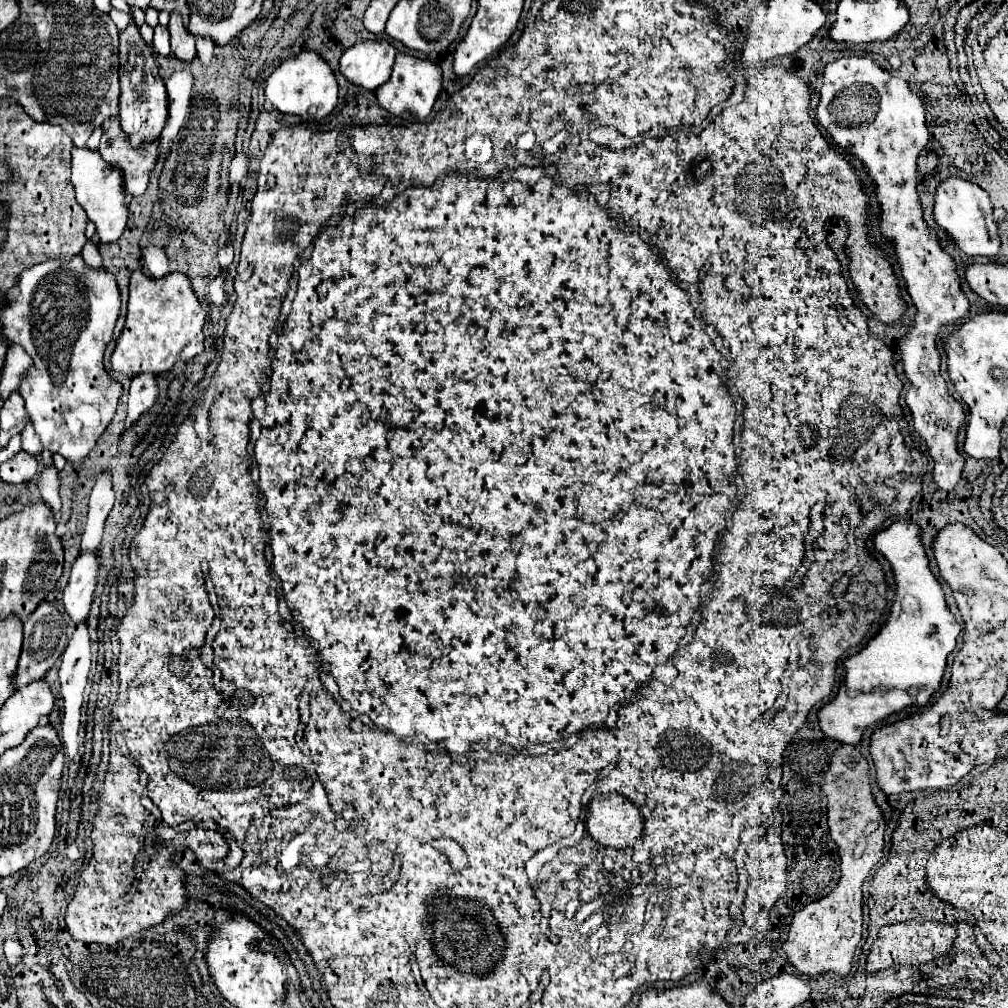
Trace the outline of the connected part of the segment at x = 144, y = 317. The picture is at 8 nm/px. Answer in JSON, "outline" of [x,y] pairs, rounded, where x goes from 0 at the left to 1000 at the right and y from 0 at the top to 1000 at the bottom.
{"outline":[[[134,269],[128,283],[126,320],[110,354],[110,366],[126,374],[138,370],[164,370],[172,366],[176,358],[188,358],[201,348],[201,320],[203,309],[186,273],[168,271],[160,277],[148,277],[140,269]]]}

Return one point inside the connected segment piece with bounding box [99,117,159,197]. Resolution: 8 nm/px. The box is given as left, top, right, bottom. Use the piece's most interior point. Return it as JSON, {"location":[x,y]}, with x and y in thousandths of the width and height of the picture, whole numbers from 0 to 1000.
{"location":[134,164]}

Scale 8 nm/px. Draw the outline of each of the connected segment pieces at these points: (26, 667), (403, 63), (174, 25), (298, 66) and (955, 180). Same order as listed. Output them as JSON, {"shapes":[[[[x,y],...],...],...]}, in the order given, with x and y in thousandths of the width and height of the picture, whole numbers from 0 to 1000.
{"shapes":[[[[43,596],[25,616],[23,616],[23,648],[19,654],[15,678],[17,682],[23,682],[35,674],[41,674],[61,652],[64,640],[66,640],[66,612],[63,606],[59,606],[55,600]]],[[[396,53],[392,59],[392,64],[390,64],[388,78],[372,90],[372,96],[374,96],[374,102],[388,114],[392,114],[392,116],[406,114],[410,118],[420,120],[426,116],[436,90],[438,90],[438,68],[432,63]]],[[[170,13],[168,21],[168,33],[170,33],[170,53],[188,63],[193,59],[193,37],[186,33],[186,27],[180,21],[180,15]]],[[[299,51],[293,57],[279,61],[263,82],[265,98],[283,114],[297,114],[301,118],[320,118],[334,104],[334,78],[328,66],[313,51]]],[[[939,176],[930,184],[928,201],[926,201],[926,217],[928,221],[943,235],[943,239],[961,255],[985,255],[991,251],[991,233],[989,223],[983,215],[985,203],[981,193],[967,182],[953,176]]]]}

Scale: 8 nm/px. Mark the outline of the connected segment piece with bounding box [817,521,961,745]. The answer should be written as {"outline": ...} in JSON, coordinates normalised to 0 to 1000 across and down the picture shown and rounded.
{"outline":[[[890,517],[872,527],[866,539],[868,545],[884,559],[888,572],[888,596],[872,628],[862,634],[852,648],[844,650],[836,658],[836,688],[830,689],[828,695],[816,699],[811,707],[814,725],[840,739],[850,739],[862,719],[876,715],[884,707],[896,705],[904,697],[918,699],[932,684],[939,650],[947,644],[949,630],[953,628],[953,620],[939,604],[934,580],[922,564],[922,555],[912,535],[912,523]]]}

